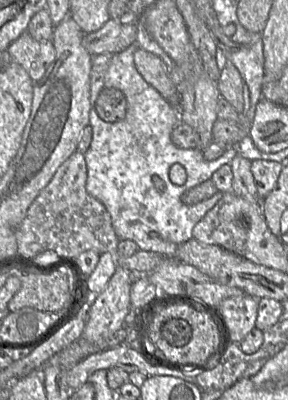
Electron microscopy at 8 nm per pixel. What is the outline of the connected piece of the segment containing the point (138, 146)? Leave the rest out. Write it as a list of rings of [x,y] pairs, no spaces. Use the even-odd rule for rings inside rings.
[[[134,42],[119,53],[102,53],[92,58],[89,97],[89,125],[92,127],[92,141],[84,153],[87,166],[86,190],[91,196],[103,203],[111,216],[113,229],[120,241],[129,239],[137,244],[139,250],[172,257],[175,256],[178,245],[193,238],[194,226],[222,198],[223,193],[218,191],[210,198],[194,205],[184,204],[181,201],[181,196],[190,188],[210,180],[213,173],[222,165],[230,165],[238,151],[236,147],[230,148],[217,159],[208,161],[203,156],[203,150],[197,147],[180,148],[172,142],[173,129],[183,124],[181,111],[179,106],[174,106],[168,102],[137,71],[134,63],[134,53],[137,48],[139,45]],[[103,87],[119,89],[125,95],[127,112],[122,121],[106,122],[99,117],[95,103]],[[173,164],[180,164],[186,170],[187,177],[182,185],[176,185],[170,180],[169,172]]]

